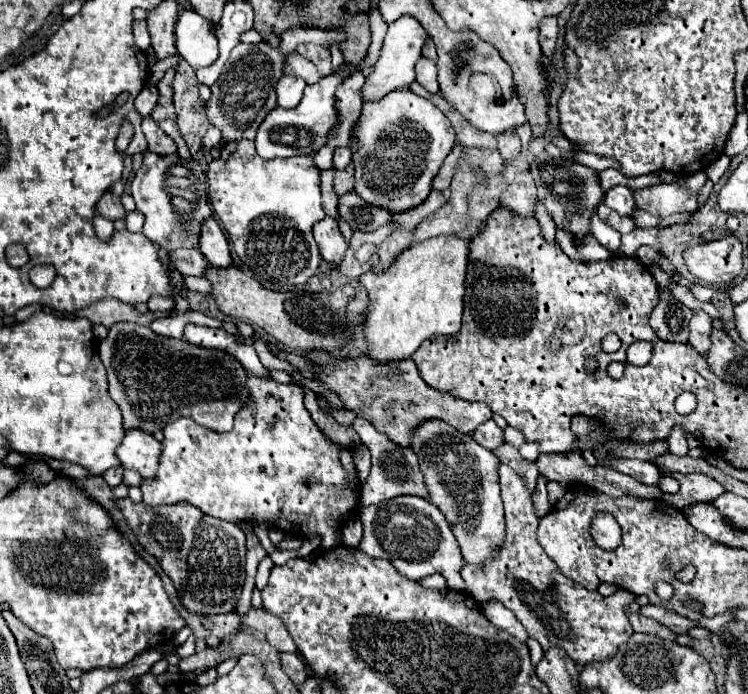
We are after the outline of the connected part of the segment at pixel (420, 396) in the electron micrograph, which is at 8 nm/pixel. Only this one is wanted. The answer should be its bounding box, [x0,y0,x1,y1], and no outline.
[305,357,493,447]

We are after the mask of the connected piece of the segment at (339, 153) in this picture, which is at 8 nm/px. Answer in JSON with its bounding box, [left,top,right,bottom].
[333,147,351,169]

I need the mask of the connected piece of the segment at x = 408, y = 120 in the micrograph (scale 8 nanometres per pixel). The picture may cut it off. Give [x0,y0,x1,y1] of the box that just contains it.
[355,89,455,213]

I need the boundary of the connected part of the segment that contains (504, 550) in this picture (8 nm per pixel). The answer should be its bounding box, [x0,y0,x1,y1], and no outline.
[461,464,635,665]

